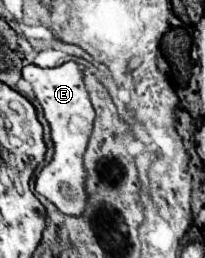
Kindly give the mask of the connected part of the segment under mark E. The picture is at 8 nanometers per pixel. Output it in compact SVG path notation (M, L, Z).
M68 60L56 68L40 68L36 64L28 64L22 68L22 76L32 84L34 96L44 108L44 118L50 124L54 140L54 158L36 176L36 192L48 198L62 214L82 216L88 202L84 184L88 174L82 156L86 152L94 122L94 108L84 86L84 72L78 62Z

